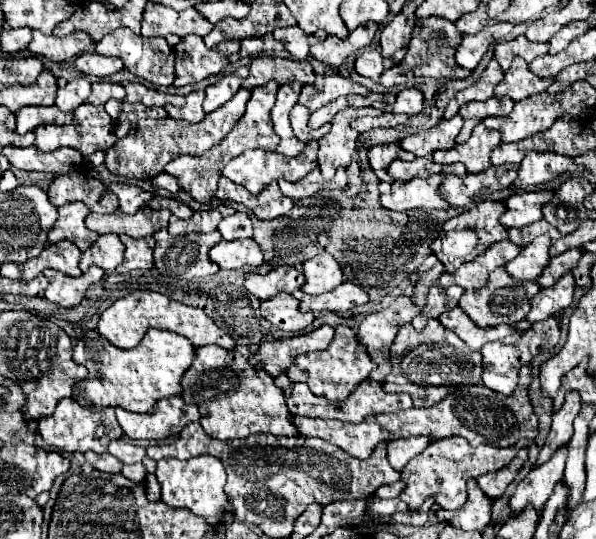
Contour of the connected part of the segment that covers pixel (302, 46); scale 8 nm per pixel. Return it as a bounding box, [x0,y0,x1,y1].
[272,27,320,59]

